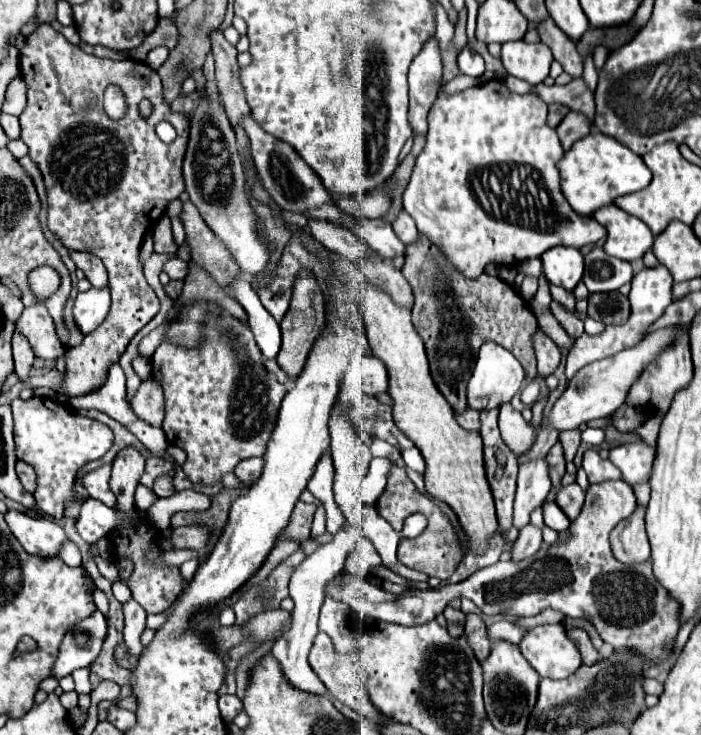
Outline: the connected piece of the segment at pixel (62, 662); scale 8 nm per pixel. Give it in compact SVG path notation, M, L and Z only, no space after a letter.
M95 609L91 617L71 627L71 631L65 635L59 657L51 669L51 677L59 681L61 677L71 675L75 669L91 665L101 651L105 635L107 635L107 621L103 613Z

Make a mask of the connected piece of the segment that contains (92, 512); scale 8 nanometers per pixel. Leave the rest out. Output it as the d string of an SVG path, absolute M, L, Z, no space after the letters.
M85 499L79 519L77 519L77 531L79 535L87 541L87 543L97 543L101 537L109 535L113 529L123 527L135 519L145 519L147 511L143 509L133 509L133 513L125 513L125 511L115 511L111 507L107 507L105 503L97 501L97 499Z

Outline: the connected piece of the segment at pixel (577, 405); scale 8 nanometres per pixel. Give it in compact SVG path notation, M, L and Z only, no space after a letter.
M665 327L665 329L653 331L647 335L645 343L641 343L633 349L625 349L609 359L601 359L597 363L583 367L569 381L565 393L555 401L553 409L549 411L547 427L555 429L555 431L565 431L565 429L577 429L591 419L609 417L617 407L621 407L625 403L627 391L633 385L633 379L637 379L637 375L645 367L645 363L649 363L649 359L653 359L653 355L657 355L657 351L661 351L661 347L665 347L673 339L673 331L675 331L675 327Z

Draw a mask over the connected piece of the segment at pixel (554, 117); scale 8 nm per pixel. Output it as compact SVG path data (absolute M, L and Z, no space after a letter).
M549 105L549 119L547 119L549 127L557 127L567 113L569 113L569 107L565 105Z

